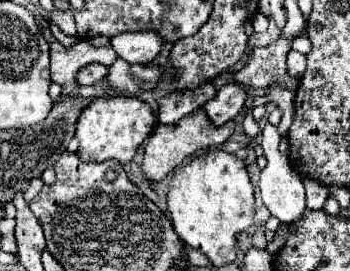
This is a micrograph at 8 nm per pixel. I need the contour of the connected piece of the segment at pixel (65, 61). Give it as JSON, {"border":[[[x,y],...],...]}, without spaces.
{"border":[[[49,28],[41,30],[43,36],[49,40],[49,52],[51,52],[51,78],[55,82],[59,82],[65,90],[65,94],[59,98],[67,98],[67,96],[75,96],[79,84],[75,82],[75,74],[77,70],[81,70],[83,66],[91,63],[99,63],[110,66],[117,58],[115,50],[111,50],[111,46],[94,47],[83,40],[71,48],[61,46],[53,36]]]}

